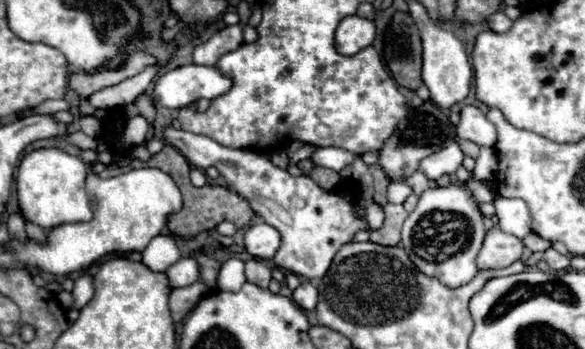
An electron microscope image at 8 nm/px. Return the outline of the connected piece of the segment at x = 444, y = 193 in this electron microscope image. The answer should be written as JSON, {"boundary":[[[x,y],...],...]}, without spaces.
{"boundary":[[[450,183],[448,187],[434,187],[420,195],[416,209],[402,225],[402,247],[424,275],[438,279],[446,287],[460,287],[478,273],[476,255],[484,235],[482,213],[476,209],[470,189]]]}

